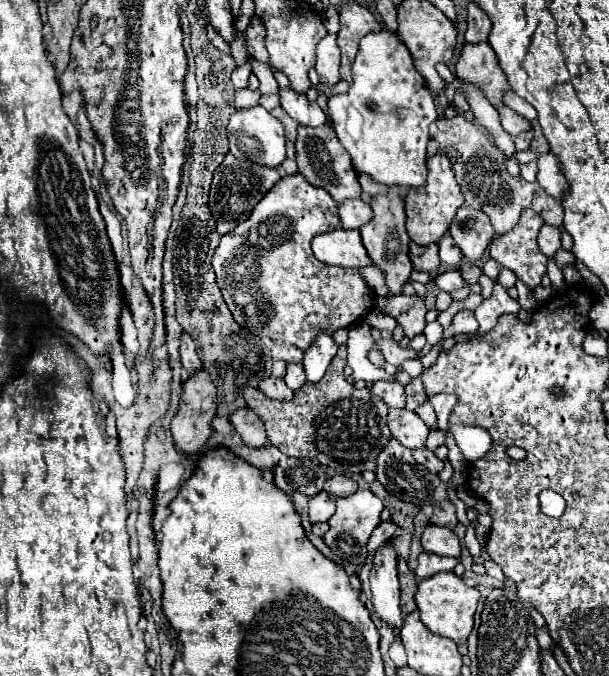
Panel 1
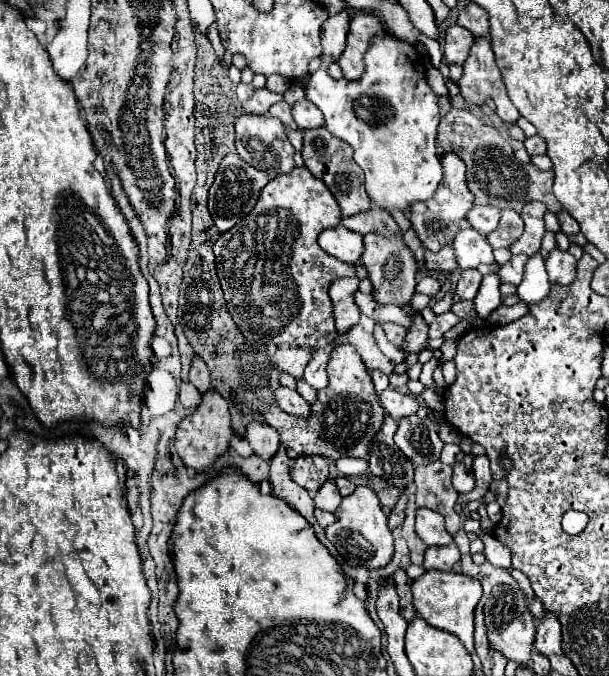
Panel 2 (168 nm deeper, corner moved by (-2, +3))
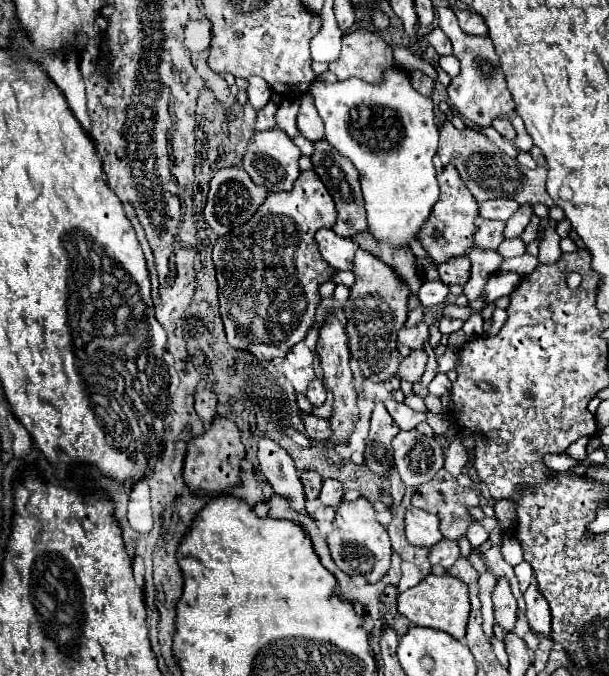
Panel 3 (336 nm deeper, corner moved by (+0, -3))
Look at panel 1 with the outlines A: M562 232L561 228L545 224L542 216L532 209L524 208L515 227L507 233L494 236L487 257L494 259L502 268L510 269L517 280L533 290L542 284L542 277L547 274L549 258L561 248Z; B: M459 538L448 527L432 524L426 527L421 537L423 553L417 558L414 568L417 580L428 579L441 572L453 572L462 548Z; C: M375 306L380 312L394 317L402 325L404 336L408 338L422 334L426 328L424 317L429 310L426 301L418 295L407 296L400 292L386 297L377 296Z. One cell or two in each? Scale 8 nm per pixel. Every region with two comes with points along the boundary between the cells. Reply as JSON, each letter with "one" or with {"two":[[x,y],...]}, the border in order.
{"A":{"two":[[545,224],[539,229],[536,241],[539,249],[548,258]]},"B":{"two":[[423,550],[425,549],[442,556],[452,556],[458,560]]},"C":"one"}

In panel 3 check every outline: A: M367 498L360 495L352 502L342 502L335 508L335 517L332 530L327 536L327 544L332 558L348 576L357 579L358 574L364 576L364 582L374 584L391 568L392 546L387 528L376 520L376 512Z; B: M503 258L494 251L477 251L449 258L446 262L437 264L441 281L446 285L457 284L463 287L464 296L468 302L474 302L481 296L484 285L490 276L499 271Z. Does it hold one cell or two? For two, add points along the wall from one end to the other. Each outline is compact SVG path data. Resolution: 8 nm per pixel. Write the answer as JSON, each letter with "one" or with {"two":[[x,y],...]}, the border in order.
{"A":"one","B":{"two":[[467,254],[470,263],[469,275],[462,286]]}}

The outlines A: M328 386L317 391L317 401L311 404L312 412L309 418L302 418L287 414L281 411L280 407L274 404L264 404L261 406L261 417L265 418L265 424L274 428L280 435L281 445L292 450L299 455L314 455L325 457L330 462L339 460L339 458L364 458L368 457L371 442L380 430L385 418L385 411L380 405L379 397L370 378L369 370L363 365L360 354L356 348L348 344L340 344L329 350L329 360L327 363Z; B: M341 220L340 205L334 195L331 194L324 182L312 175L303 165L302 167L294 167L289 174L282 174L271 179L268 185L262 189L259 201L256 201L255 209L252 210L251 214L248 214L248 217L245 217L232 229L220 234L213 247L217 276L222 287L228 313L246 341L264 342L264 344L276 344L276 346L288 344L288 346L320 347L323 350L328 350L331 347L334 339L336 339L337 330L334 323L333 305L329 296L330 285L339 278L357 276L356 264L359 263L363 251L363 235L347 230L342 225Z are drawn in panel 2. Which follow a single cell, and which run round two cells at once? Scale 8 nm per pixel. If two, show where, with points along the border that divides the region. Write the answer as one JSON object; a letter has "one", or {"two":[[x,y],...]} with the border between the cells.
{"A":"one","B":{"two":[[341,223],[333,227],[326,227],[317,236],[317,243],[331,255],[355,264]]}}

